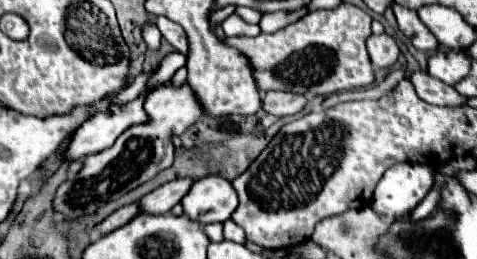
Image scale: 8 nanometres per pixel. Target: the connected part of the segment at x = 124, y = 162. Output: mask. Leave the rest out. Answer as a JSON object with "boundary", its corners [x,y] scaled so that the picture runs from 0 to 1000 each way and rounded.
{"boundary":[[[386,317],[382,332],[335,332],[319,347],[306,378],[306,432],[314,448],[310,479],[289,479],[256,510],[256,525],[239,548],[239,564],[193,595],[180,610],[176,649],[168,656],[159,695],[138,695],[113,764],[113,811],[130,826],[134,849],[168,842],[176,826],[193,826],[201,803],[218,795],[226,772],[243,772],[285,718],[319,695],[331,664],[361,641],[365,618],[365,556],[356,541],[361,517],[382,517],[398,479],[428,448],[423,402],[411,386],[411,363]]]}

